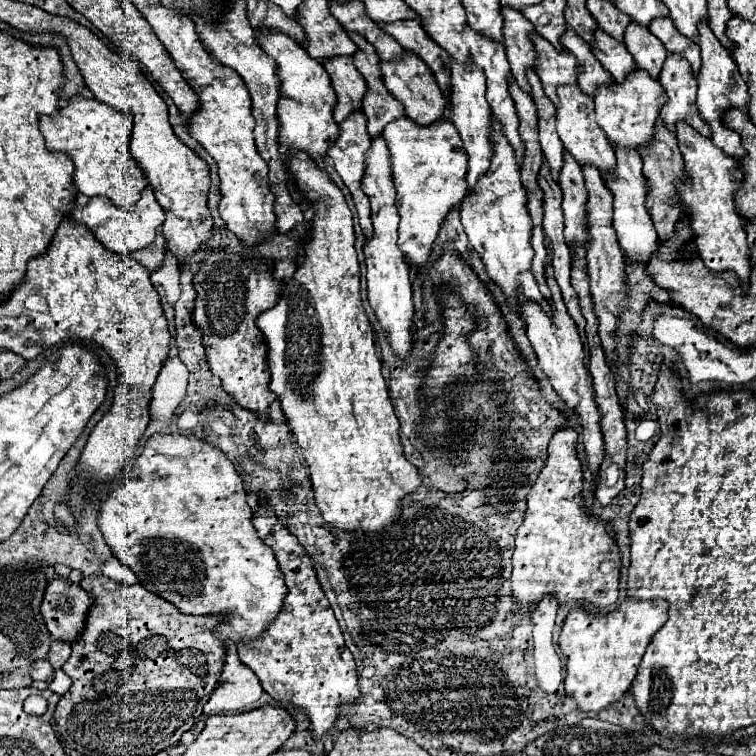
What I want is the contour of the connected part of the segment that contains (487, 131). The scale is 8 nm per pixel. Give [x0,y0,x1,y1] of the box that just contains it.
[450,60,494,192]

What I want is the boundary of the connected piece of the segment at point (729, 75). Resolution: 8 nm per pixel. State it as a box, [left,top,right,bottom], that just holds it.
[694,24,750,162]

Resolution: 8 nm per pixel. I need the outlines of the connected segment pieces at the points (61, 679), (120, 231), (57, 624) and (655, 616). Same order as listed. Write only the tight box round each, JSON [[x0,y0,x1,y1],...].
[[48,670,70,694],[80,186,164,256],[40,578,94,644],[560,598,668,712]]

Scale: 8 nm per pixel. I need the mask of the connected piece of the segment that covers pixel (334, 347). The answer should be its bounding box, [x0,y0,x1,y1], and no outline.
[258,154,422,532]

